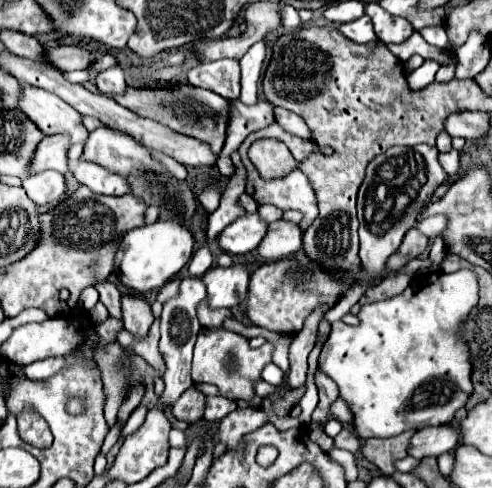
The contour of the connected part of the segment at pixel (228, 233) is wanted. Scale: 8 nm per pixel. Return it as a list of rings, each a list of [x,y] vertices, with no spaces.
[[[246,214],[220,232],[218,248],[230,256],[252,252],[262,242],[266,228],[266,222],[262,222],[258,214]]]

